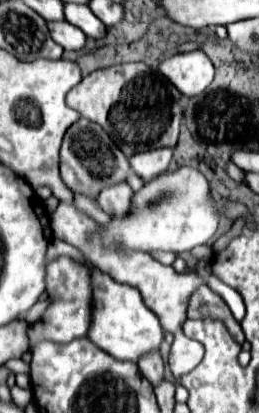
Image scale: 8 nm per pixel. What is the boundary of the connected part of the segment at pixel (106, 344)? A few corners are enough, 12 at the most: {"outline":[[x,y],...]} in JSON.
{"outline":[[91,271],[89,339],[119,361],[159,351],[165,333],[131,285]]}

